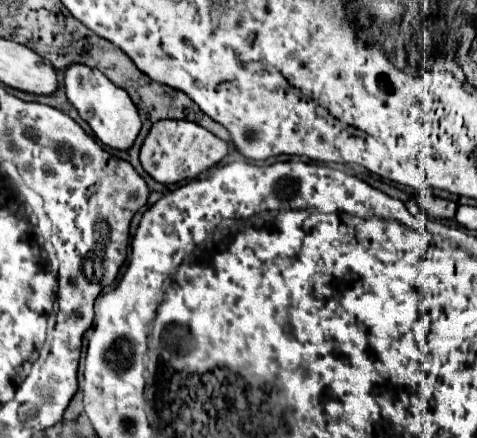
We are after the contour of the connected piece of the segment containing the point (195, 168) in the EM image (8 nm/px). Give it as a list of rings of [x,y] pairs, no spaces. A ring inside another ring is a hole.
[[[160,120],[152,126],[140,150],[142,168],[160,184],[176,184],[182,180],[192,180],[200,172],[212,168],[228,154],[228,144],[196,122],[188,120]]]

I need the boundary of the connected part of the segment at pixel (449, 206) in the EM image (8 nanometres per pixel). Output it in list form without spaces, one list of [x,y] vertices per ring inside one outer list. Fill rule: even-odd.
[[[420,194],[418,196],[418,204],[434,220],[452,220],[456,216],[456,210],[458,210],[456,202],[444,200],[444,198],[436,198],[432,194]]]

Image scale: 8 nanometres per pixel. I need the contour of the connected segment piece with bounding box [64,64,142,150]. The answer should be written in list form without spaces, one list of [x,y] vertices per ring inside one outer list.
[[[76,64],[66,68],[66,72],[64,72],[64,90],[66,90],[70,104],[90,124],[90,128],[94,130],[94,136],[102,144],[106,144],[114,150],[132,148],[132,144],[136,142],[136,138],[140,134],[142,124],[140,124],[136,106],[132,104],[126,90],[114,86],[104,74],[100,74],[100,70],[92,70],[88,66],[76,66]]]

